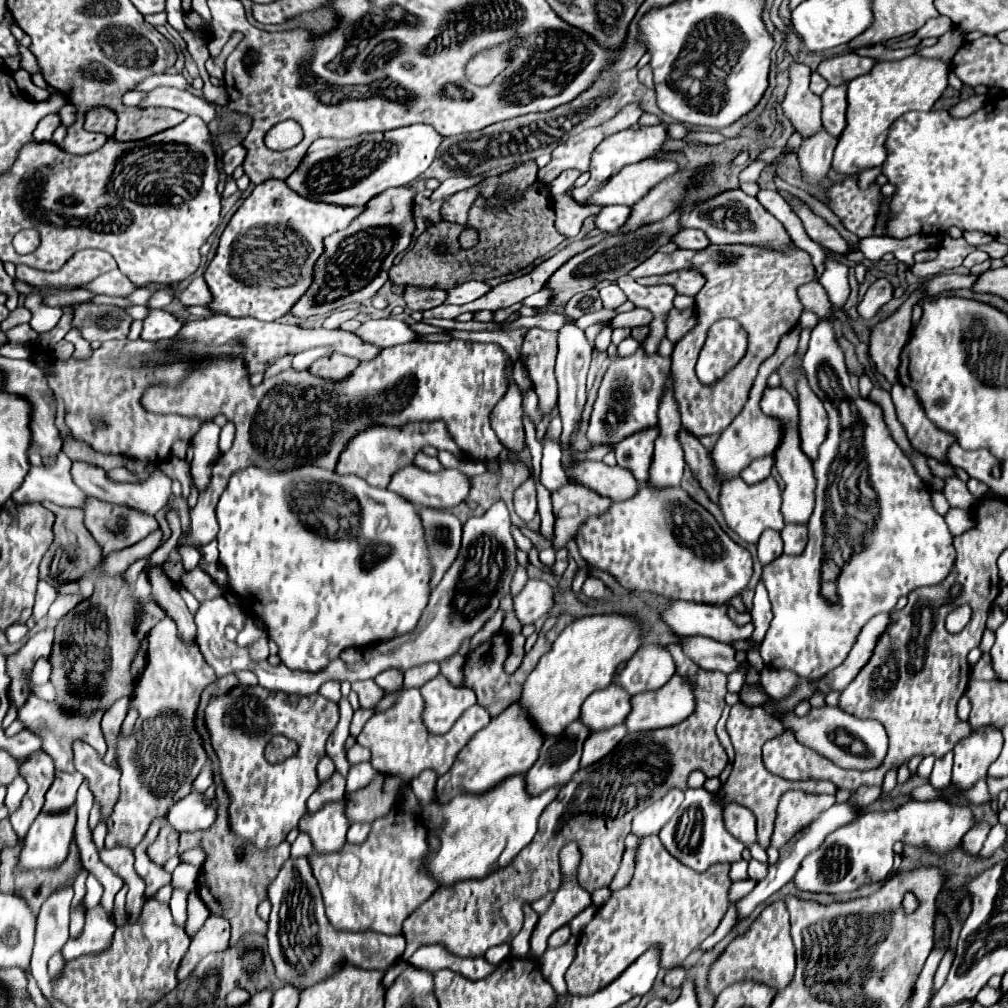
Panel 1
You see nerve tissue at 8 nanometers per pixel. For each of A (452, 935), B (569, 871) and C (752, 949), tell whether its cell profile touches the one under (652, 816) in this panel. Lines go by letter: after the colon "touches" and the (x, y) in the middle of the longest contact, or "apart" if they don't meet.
A: touches (652, 802)
B: apart
C: apart

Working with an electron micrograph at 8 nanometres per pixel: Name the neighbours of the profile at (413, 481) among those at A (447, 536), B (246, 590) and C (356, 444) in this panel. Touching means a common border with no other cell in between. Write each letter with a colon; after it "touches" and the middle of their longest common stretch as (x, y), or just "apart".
A: touches (435, 508)
B: touches (402, 498)
C: touches (396, 472)

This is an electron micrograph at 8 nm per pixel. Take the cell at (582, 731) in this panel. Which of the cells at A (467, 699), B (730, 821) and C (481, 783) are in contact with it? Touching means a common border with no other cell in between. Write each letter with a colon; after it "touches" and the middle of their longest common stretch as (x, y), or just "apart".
A: apart
B: apart
C: touches (538, 756)

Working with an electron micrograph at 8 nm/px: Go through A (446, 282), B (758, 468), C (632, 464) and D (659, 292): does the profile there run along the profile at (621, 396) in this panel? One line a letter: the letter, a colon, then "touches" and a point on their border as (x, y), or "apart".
A: apart
B: apart
C: touches (634, 434)
D: touches (647, 352)

